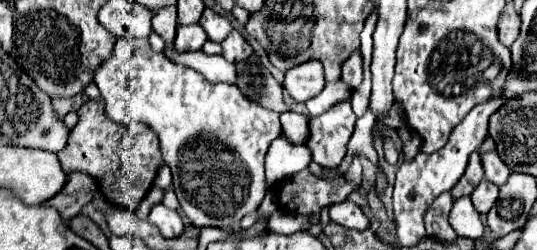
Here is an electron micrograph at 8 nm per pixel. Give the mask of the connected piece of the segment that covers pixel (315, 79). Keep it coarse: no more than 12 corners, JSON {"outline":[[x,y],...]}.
{"outline":[[312,59],[286,71],[284,89],[308,101],[324,89],[322,63]]}

